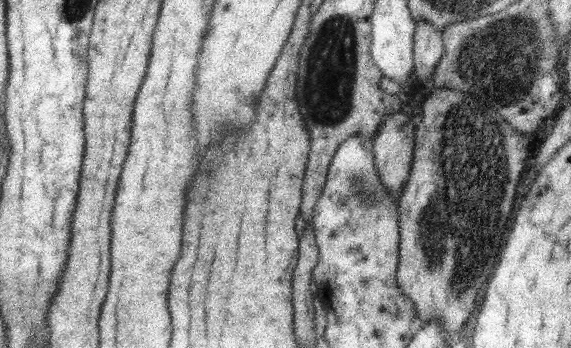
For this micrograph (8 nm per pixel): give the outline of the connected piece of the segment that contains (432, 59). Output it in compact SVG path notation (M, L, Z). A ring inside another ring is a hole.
M416 20L414 33L414 79L415 83L424 84L424 80L433 76L436 64L445 51L443 32L434 28L428 20Z

